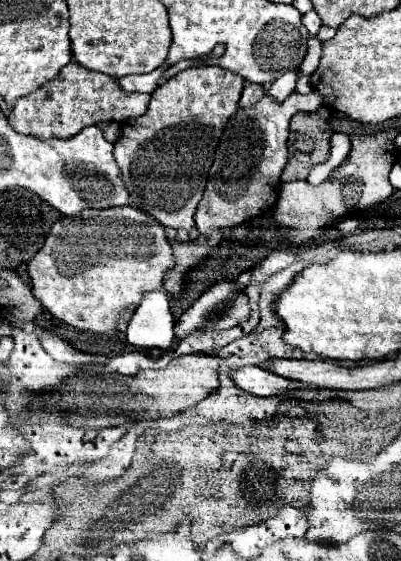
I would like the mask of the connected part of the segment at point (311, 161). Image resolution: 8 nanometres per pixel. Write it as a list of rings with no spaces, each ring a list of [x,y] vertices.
[[[323,105],[314,113],[296,113],[290,121],[288,165],[282,173],[282,183],[302,181],[314,165],[328,159],[330,137],[334,135],[329,122],[332,110]]]

